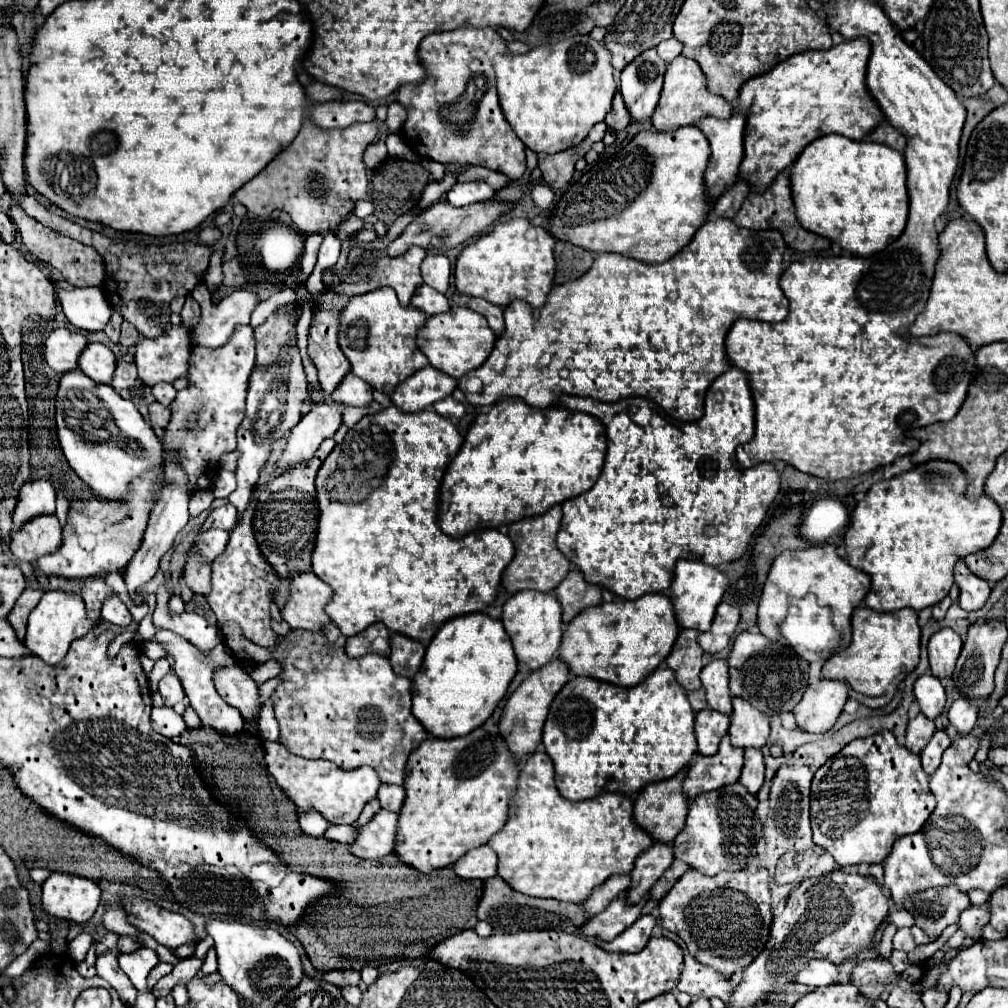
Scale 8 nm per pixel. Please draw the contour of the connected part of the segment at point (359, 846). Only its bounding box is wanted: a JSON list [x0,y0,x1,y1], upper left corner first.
[352,810,398,860]

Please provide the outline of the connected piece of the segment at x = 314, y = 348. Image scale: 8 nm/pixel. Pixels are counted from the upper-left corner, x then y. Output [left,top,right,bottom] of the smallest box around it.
[308,310,350,394]

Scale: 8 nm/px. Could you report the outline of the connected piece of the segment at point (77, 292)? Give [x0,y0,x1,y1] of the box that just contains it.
[58,288,110,330]

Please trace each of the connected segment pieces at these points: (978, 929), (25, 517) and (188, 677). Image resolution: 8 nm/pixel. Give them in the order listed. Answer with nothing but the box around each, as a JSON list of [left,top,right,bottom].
[[958,904,990,940],[12,480,56,532],[154,628,244,734]]

